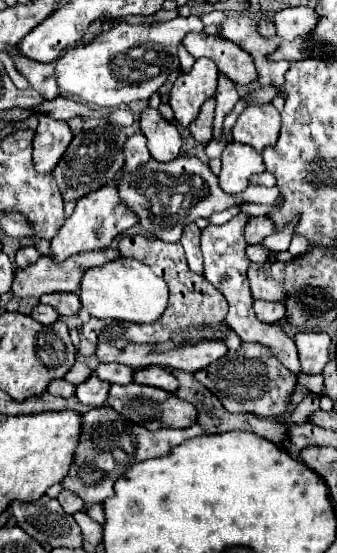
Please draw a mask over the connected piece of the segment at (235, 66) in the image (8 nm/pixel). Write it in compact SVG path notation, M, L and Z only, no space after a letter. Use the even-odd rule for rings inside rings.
M190 32L186 34L182 44L194 58L206 56L214 60L218 70L224 72L234 84L242 86L242 84L250 84L256 80L256 68L254 68L252 56L246 50L238 48L238 44L232 44L226 38L206 36L202 32L198 34Z

